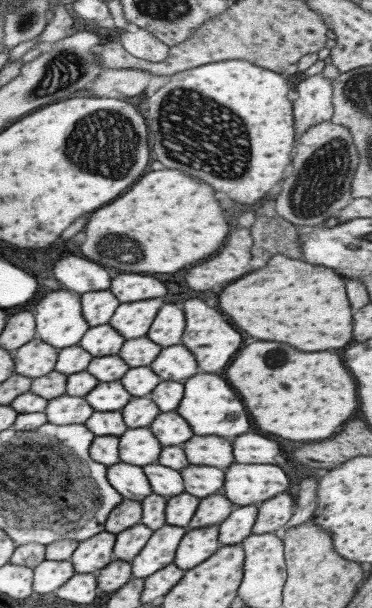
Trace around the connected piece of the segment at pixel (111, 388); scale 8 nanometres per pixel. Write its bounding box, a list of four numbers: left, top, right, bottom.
[84,380,133,412]

